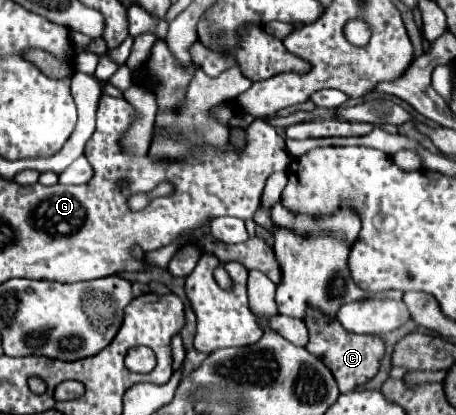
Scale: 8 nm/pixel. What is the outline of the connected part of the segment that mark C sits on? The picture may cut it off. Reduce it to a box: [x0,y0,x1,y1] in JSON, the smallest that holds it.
[305,312,383,392]

